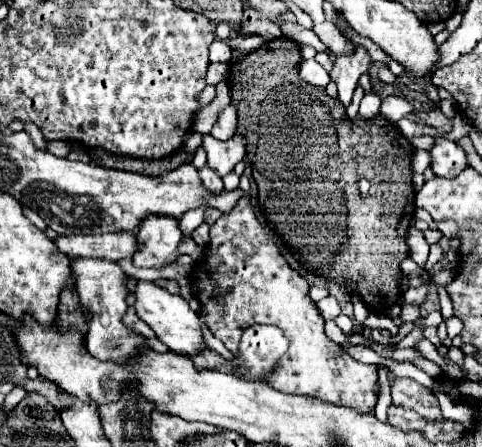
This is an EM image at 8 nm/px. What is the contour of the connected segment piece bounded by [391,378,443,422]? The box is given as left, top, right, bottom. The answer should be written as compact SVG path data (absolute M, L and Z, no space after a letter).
M397 378L391 388L391 396L393 396L395 406L415 410L423 414L423 418L427 420L437 420L437 422L443 420L437 396L429 388L417 384L411 378Z

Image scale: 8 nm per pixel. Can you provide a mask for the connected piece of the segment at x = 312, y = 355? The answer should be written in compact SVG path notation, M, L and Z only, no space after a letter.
M246 198L239 200L239 206L231 214L221 214L221 218L211 226L211 242L205 248L205 256L199 262L195 262L189 280L191 280L191 290L193 296L199 300L201 310L199 314L203 316L207 328L213 332L215 338L219 338L235 356L239 354L239 338L245 328L251 324L271 324L283 330L285 338L289 340L287 352L279 358L275 370L265 376L263 382L273 386L279 392L285 394L303 394L309 398L317 398L329 404L337 406L349 406L357 412L373 412L377 394L373 392L373 386L377 382L377 366L367 366L363 362L357 362L351 358L341 346L331 342L325 332L323 332L323 316L319 314L315 302L309 298L309 282L297 274L275 242L265 234L263 226L255 218L253 207Z

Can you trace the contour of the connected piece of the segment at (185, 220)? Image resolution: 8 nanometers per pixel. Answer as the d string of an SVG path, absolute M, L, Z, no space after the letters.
M205 208L189 210L187 214L183 214L183 218L179 218L179 226L183 230L183 236L191 236L193 230L203 222L203 212L205 212Z

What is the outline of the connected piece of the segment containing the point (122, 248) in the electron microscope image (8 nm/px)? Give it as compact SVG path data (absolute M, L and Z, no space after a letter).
M115 232L115 234L71 234L55 236L55 246L59 254L67 254L69 260L77 258L99 258L99 260L121 260L131 258L137 250L135 232Z

